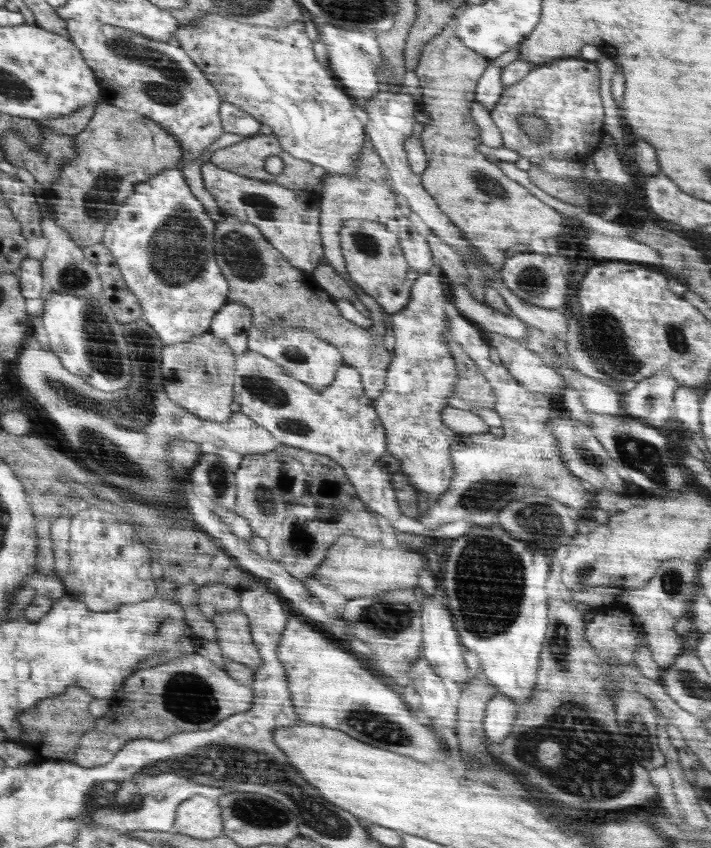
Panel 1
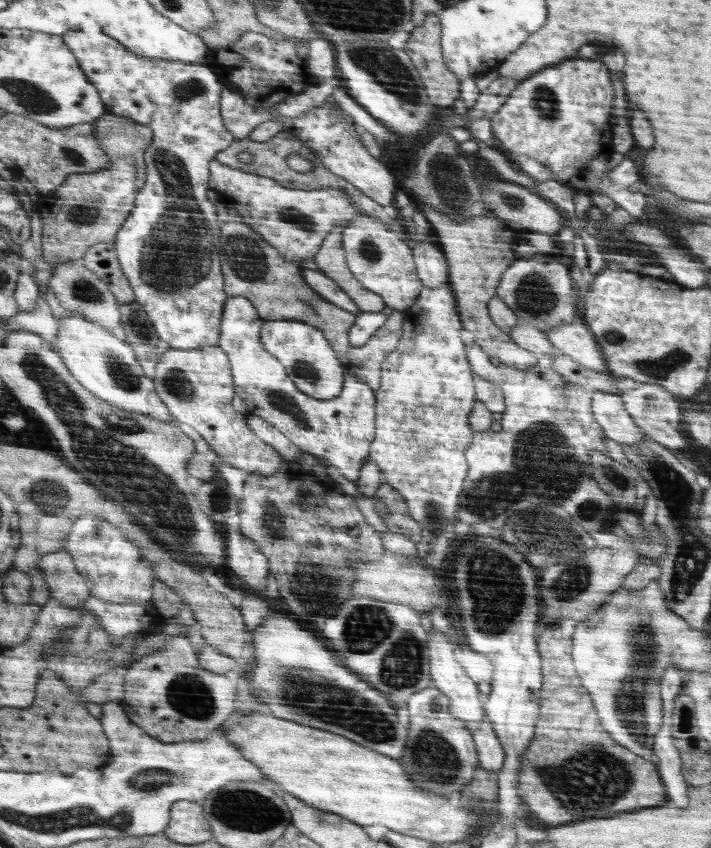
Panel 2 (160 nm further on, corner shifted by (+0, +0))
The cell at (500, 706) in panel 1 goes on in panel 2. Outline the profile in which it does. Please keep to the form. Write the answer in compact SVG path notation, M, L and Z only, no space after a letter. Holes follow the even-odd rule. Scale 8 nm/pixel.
M483 716L476 730L472 731L475 745L478 747L479 765L488 772L499 772L506 759L502 742L496 735L495 724L490 722L488 716Z

